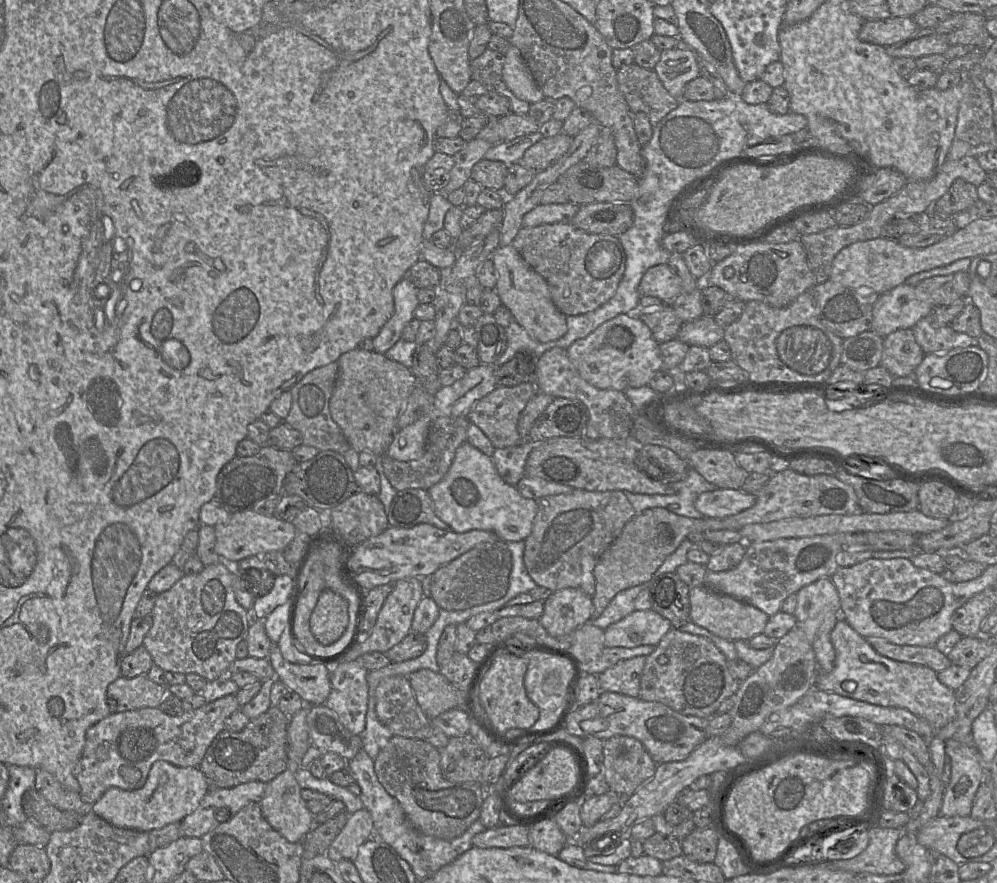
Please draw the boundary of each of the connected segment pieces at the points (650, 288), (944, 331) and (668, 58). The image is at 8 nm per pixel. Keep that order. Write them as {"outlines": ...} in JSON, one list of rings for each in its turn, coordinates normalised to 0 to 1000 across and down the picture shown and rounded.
{"outlines":[[[[660,299],[650,304],[642,318],[643,334],[676,341],[683,331],[683,316],[670,299]]],[[[933,359],[923,361],[915,371],[919,387],[927,400],[945,400],[960,393],[980,391],[978,383],[958,375],[953,368],[937,369]]],[[[687,52],[664,57],[656,80],[668,102],[682,112],[687,96],[701,86],[699,62]]]]}

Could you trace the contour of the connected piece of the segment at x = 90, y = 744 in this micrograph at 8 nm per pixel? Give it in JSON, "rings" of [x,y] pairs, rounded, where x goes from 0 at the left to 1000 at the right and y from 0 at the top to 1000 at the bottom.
{"rings":[[[231,786],[178,811],[169,810],[158,801],[112,806],[86,829],[85,844],[73,873],[80,889],[78,899],[84,908],[93,912],[109,892],[138,895],[145,889],[153,864],[158,861],[168,862],[179,869],[200,869],[216,835],[226,826],[227,813],[240,803],[241,797],[237,787]]]}

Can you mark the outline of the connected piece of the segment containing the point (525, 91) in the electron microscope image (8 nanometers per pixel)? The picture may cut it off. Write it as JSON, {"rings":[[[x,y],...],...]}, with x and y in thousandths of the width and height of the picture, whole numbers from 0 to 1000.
{"rings":[[[512,51],[507,60],[505,92],[514,105],[522,113],[532,118],[547,112],[539,97],[522,57]]]}

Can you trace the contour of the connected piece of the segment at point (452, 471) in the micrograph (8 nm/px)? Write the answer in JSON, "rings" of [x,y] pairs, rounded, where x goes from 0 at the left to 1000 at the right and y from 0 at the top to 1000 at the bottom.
{"rings":[[[467,499],[457,508],[445,541],[429,557],[436,582],[458,604],[485,600],[507,614],[526,613],[534,601],[539,582],[538,566],[525,563],[518,550],[505,545],[493,519]]]}

